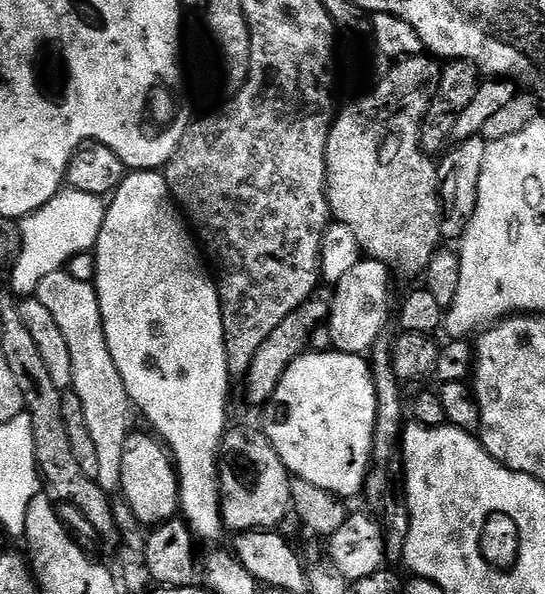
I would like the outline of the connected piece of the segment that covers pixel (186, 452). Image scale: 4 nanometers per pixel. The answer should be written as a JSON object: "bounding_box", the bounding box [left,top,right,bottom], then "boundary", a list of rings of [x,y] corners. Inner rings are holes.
{"bounding_box":[92,170,232,542],"boundary":[[[140,170],[137,172],[127,173],[126,178],[117,190],[114,191],[112,197],[109,199],[106,206],[106,215],[104,216],[104,224],[100,228],[100,236],[98,237],[98,244],[92,251],[94,259],[96,260],[96,272],[94,273],[94,287],[98,289],[98,299],[100,300],[100,316],[104,324],[104,336],[108,340],[108,352],[112,352],[112,361],[116,363],[116,368],[120,371],[120,380],[124,380],[124,388],[128,392],[131,403],[135,407],[138,406],[142,409],[144,417],[148,418],[155,426],[155,433],[161,438],[167,450],[170,452],[170,457],[174,460],[174,465],[178,471],[178,487],[180,488],[180,500],[178,501],[180,507],[181,517],[184,519],[187,526],[190,527],[190,533],[194,535],[195,539],[206,542],[214,542],[221,534],[224,534],[224,527],[222,524],[222,493],[218,490],[218,464],[220,461],[220,451],[222,448],[222,437],[226,435],[228,423],[226,423],[226,409],[230,406],[230,385],[232,379],[230,377],[230,369],[228,368],[228,360],[226,359],[226,341],[224,340],[224,320],[222,319],[222,305],[220,304],[220,296],[218,295],[217,281],[212,277],[211,271],[208,269],[207,259],[204,257],[203,251],[200,249],[199,243],[196,241],[195,235],[192,233],[191,227],[188,225],[187,219],[184,217],[181,209],[176,205],[173,198],[170,197],[170,189],[166,183],[165,173],[158,170]]]}

